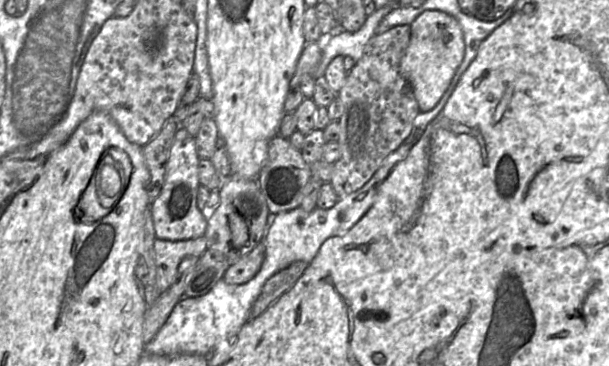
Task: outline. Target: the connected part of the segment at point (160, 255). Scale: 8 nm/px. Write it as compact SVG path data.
M205 236L188 240L154 241L154 262L156 265L156 285L160 293L174 282L178 265L187 256L200 257L208 249Z

